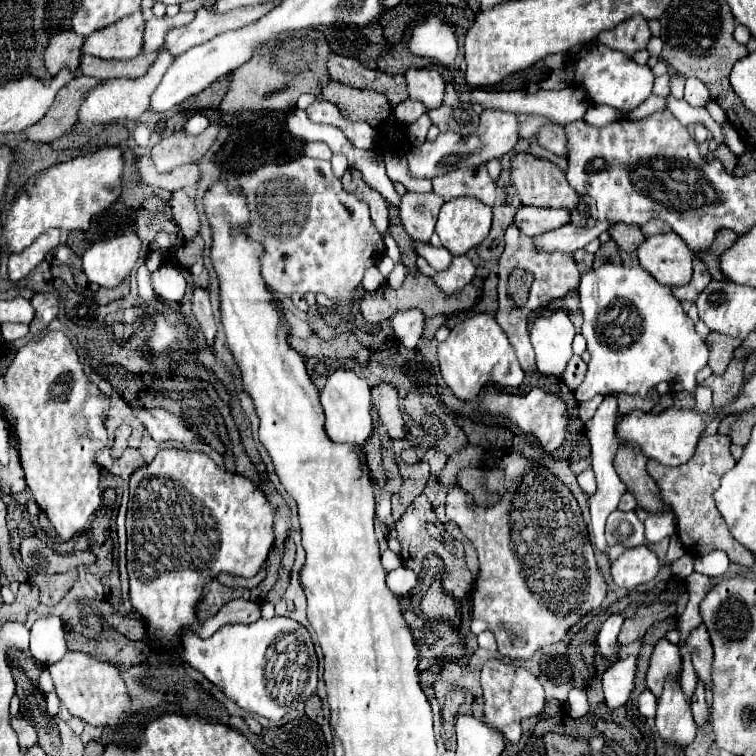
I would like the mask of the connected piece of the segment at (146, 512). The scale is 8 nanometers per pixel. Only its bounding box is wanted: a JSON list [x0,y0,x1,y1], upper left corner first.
[127,450,273,650]

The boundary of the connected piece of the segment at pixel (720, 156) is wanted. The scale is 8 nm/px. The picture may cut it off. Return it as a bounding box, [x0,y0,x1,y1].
[713,146,737,172]

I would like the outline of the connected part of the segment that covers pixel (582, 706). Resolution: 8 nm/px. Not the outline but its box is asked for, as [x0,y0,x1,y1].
[565,688,589,718]

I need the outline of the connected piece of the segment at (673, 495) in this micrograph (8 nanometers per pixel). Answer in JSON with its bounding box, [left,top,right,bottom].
[647,434,755,566]

